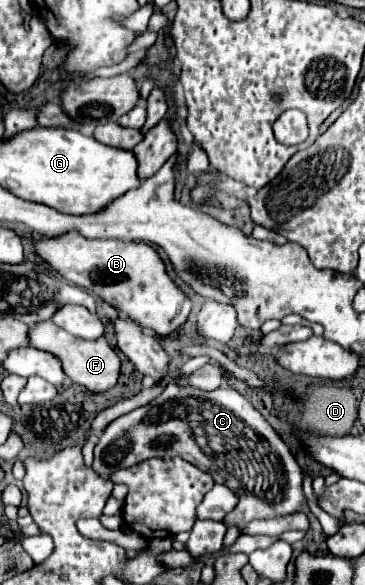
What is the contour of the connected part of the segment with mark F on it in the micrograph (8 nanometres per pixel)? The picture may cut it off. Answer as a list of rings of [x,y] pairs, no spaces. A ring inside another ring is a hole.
[[[46,319],[46,321],[38,321],[38,323],[30,325],[28,341],[30,341],[32,347],[36,347],[40,351],[48,351],[54,357],[58,357],[58,361],[62,363],[64,373],[68,375],[68,379],[72,383],[88,387],[90,391],[106,391],[106,389],[114,387],[116,381],[118,381],[120,359],[110,349],[110,345],[108,345],[108,341],[104,337],[100,337],[100,339],[74,337],[74,335],[62,331],[58,325],[54,325],[52,319]]]

